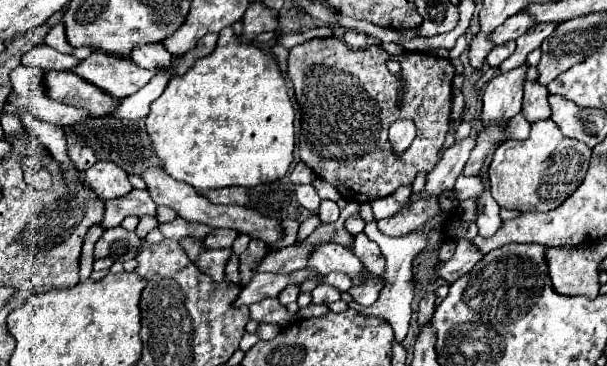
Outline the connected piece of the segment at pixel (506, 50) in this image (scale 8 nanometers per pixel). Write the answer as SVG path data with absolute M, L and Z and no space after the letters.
M508 41L506 45L502 47L494 47L490 53L488 53L488 63L490 67L498 67L506 57L510 57L510 53L514 53L514 41Z

